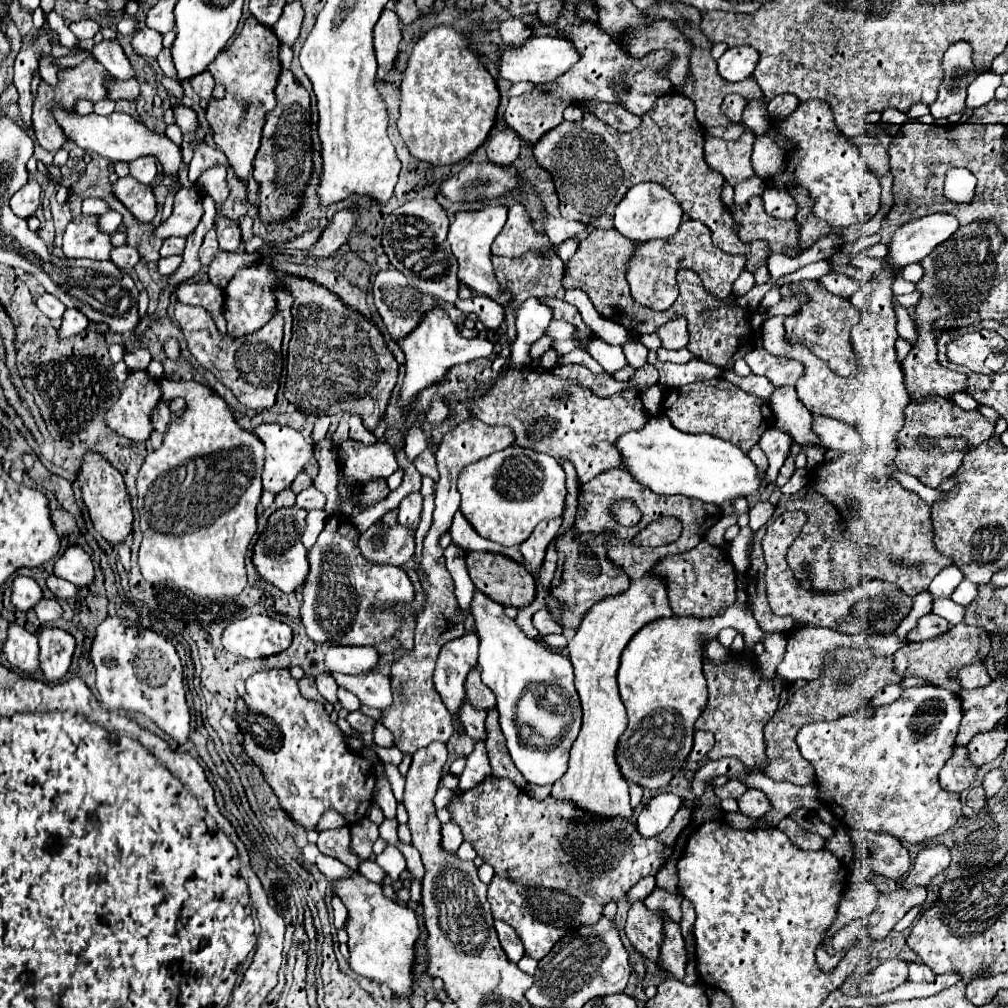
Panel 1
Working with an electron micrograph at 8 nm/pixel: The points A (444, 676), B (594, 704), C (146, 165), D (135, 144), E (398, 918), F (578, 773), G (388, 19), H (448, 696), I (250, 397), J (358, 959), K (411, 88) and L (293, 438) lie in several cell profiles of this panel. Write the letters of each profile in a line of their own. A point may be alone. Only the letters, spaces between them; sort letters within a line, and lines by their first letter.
A H
B F
C
D
E J
G
I
K
L

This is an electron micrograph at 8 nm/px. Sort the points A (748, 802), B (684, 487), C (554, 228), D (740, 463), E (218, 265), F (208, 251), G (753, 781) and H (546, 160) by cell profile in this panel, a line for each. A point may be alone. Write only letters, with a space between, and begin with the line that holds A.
A
B D
C
E
F
G
H

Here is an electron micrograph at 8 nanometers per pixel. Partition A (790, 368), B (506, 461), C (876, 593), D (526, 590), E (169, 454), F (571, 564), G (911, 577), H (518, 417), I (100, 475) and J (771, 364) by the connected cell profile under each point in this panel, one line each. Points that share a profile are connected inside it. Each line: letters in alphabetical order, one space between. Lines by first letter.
A J
B
C
D
E
F
G
H
I

